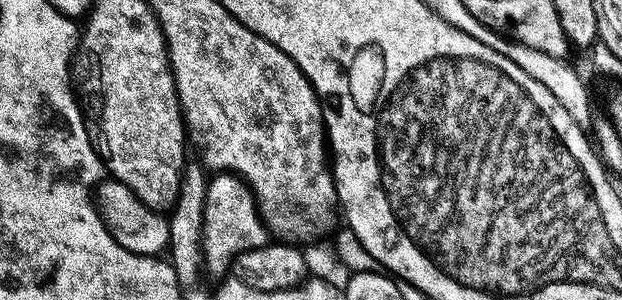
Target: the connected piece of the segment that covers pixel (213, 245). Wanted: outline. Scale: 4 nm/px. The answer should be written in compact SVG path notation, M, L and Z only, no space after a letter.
M219 173L209 181L206 209L203 211L202 251L208 272L225 279L241 253L262 249L271 244L269 226L261 216L261 207L253 190L236 173Z

